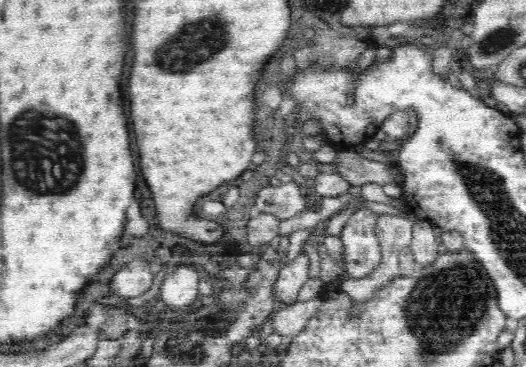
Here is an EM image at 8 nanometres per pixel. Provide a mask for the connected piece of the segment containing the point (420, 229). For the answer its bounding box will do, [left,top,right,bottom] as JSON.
[409,220,439,267]

